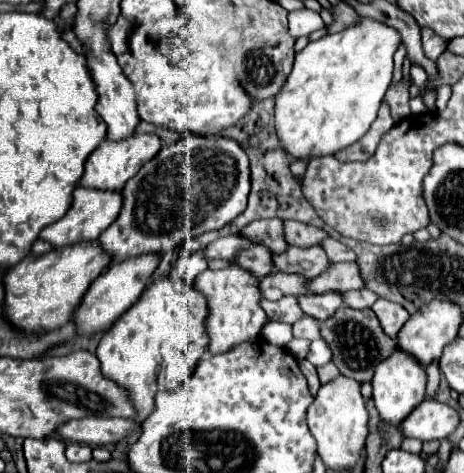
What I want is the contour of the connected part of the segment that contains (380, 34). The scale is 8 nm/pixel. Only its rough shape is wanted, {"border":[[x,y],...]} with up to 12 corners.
{"border":[[356,25],[296,53],[276,97],[294,159],[356,143],[400,43]]}

